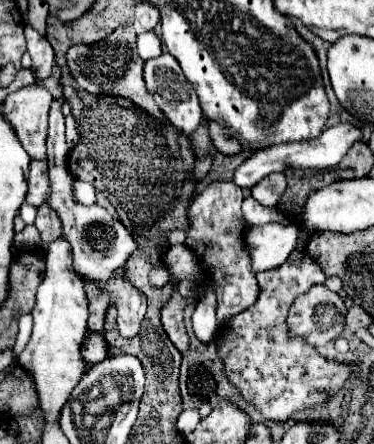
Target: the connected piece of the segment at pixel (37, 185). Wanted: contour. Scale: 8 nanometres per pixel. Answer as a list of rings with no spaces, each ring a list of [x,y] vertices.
[[[33,160],[31,162],[31,174],[29,174],[29,192],[27,192],[27,204],[39,208],[47,194],[51,194],[51,182],[47,174],[47,162],[45,160]]]

